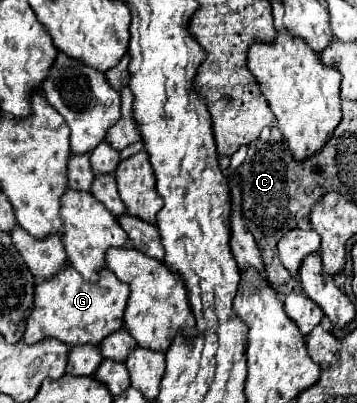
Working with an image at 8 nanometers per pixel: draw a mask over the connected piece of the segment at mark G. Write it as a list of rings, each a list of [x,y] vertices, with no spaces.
[[[67,265],[61,269],[61,273],[57,273],[57,277],[49,277],[49,281],[37,283],[23,341],[35,343],[45,337],[55,337],[67,345],[99,345],[103,337],[123,327],[123,311],[129,297],[129,285],[119,281],[109,269],[101,269],[97,275],[97,281],[85,281],[71,265]]]

